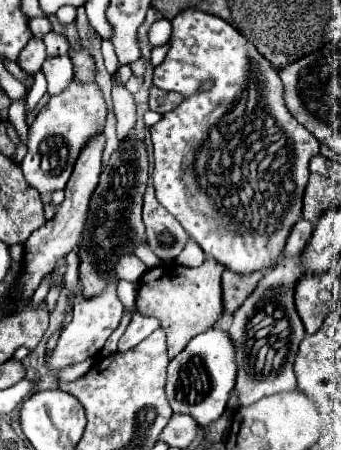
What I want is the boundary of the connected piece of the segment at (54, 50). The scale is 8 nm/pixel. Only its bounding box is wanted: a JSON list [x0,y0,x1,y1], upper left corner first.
[44,31,70,57]

